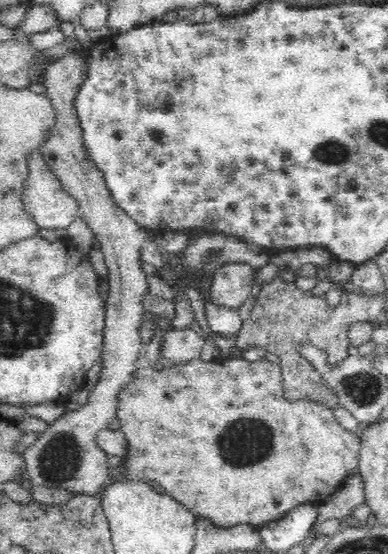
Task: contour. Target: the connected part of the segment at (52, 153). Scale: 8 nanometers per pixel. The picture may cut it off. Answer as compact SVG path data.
M67 52L63 56L55 60L54 65L47 70L47 76L43 80L42 85L45 86L45 94L51 99L51 103L55 107L55 115L57 115L57 126L51 132L51 136L47 138L47 142L40 146L39 151L46 158L47 165L58 176L63 188L79 201L78 217L85 220L85 223L93 230L96 241L101 246L104 255L103 263L109 269L109 295L105 301L106 315L104 318L104 347L102 348L102 356L104 358L104 368L101 370L99 382L95 388L91 389L88 394L87 402L81 408L75 411L63 413L46 430L39 434L33 444L29 445L23 452L24 459L24 477L31 483L43 486L60 487L73 495L94 496L98 494L103 483L106 480L109 470L111 470L114 461L109 458L102 450L97 448L95 444L95 433L98 430L105 429L106 424L114 419L116 396L119 389L130 379L132 372L141 364L143 364L143 345L140 342L138 328L144 321L144 310L140 307L140 300L149 294L147 291L147 281L145 281L141 266L141 257L139 251L146 246L150 238L149 230L141 228L131 218L127 217L127 213L115 204L109 189L107 188L103 172L98 168L97 163L91 159L91 154L83 137L83 127L79 121L75 100L79 96L79 90L83 86L83 82L87 80L87 58L83 54L77 52Z

